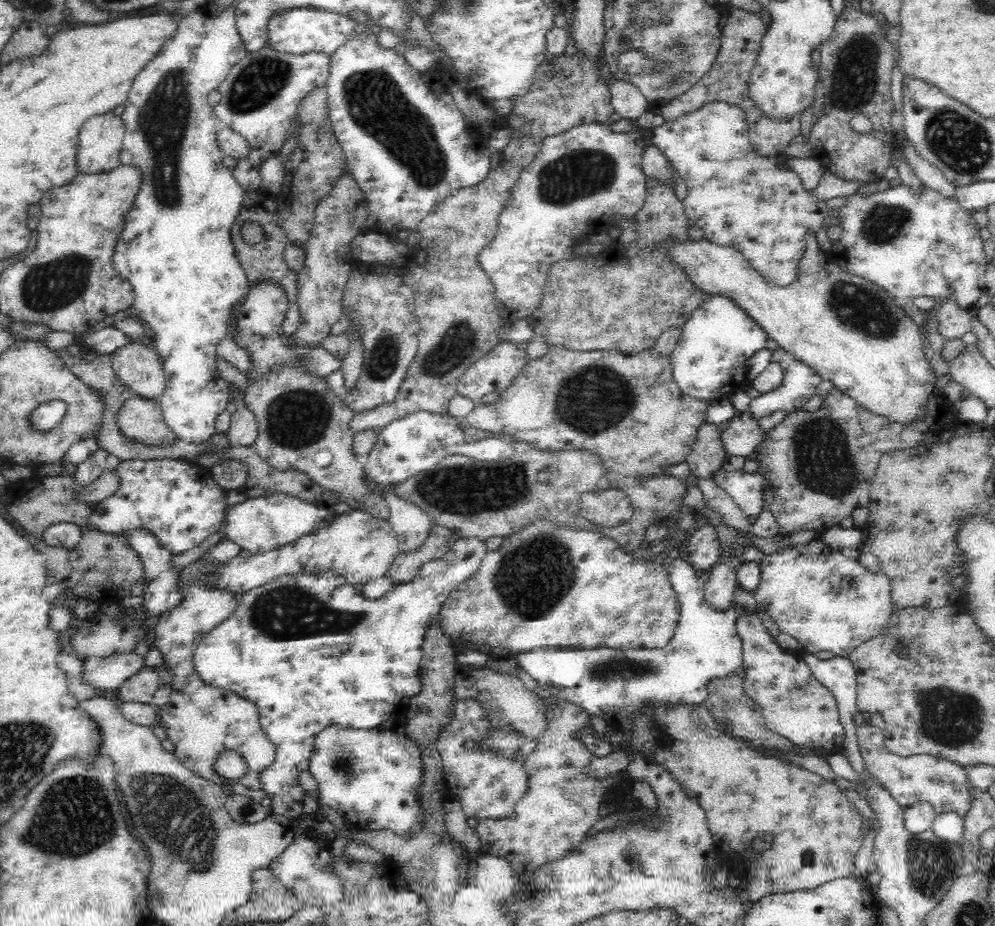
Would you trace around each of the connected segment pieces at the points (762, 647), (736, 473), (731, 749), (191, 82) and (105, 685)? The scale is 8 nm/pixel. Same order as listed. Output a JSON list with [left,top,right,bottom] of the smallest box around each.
[[737,614,845,750],[712,467,772,516],[605,704,864,903],[114,4,248,444],[81,652,144,693]]

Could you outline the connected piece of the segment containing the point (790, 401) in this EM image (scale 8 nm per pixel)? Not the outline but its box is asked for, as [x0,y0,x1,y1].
[748,361,823,421]

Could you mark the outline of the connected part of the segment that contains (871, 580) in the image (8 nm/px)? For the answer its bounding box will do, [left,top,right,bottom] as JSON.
[753,539,894,658]

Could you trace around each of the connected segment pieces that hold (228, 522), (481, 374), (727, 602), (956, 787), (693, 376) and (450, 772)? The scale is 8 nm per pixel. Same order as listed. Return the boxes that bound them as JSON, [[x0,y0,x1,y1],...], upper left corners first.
[[224,494,336,553],[457,341,530,404],[705,555,741,613],[856,723,978,820],[670,296,769,405],[436,699,528,819]]

